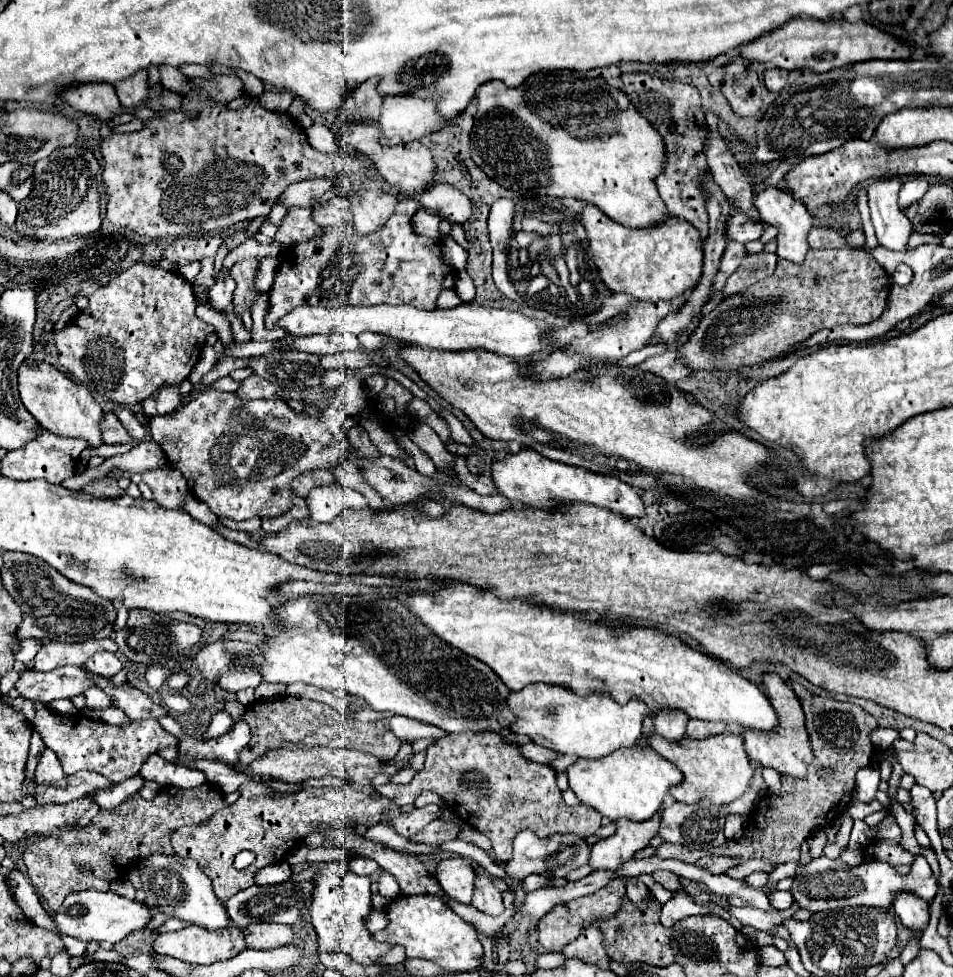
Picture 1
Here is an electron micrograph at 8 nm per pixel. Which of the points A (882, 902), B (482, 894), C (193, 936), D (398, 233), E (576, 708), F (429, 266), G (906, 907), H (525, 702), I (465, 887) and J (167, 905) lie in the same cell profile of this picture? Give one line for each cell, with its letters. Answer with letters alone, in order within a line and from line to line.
A
B
C
D F
E H
G
I
J

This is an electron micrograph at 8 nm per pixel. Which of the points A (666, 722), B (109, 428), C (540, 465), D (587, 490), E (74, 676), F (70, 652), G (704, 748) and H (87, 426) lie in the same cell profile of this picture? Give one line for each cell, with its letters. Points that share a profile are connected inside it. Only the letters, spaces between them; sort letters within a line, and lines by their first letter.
A
B
C D
E
F
G
H

